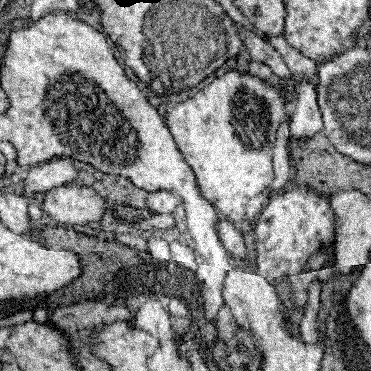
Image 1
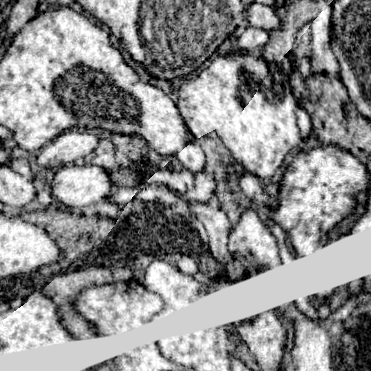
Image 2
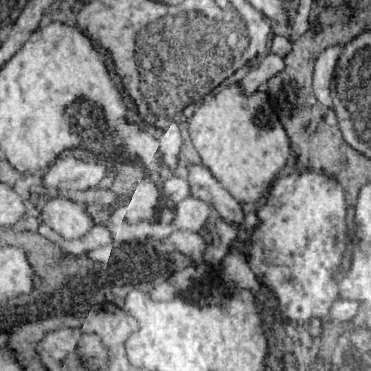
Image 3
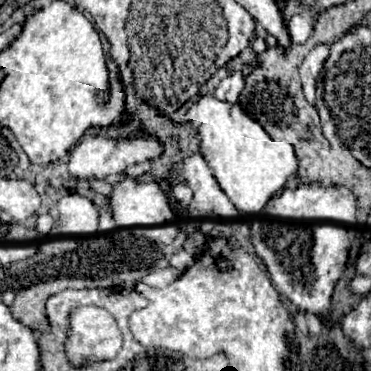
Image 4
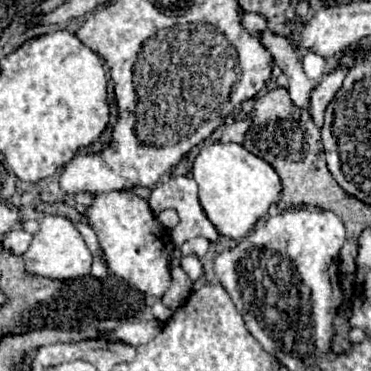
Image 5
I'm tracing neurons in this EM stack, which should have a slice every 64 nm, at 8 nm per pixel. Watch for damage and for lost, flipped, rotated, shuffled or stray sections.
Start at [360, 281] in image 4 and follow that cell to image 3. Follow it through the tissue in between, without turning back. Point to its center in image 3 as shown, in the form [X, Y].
[344, 310]

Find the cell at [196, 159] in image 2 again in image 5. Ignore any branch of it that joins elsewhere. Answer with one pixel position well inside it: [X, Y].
[170, 218]

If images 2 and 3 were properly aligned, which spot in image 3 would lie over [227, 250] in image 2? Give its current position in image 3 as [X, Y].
[211, 279]

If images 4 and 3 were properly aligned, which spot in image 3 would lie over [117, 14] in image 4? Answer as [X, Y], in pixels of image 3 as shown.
[120, 41]

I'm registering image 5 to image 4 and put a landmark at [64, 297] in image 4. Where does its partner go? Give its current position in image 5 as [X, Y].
[50, 351]

